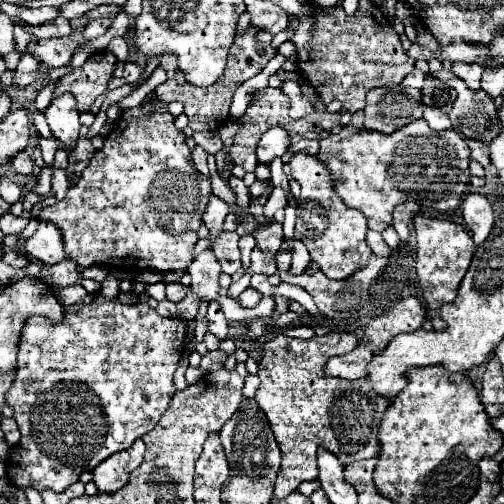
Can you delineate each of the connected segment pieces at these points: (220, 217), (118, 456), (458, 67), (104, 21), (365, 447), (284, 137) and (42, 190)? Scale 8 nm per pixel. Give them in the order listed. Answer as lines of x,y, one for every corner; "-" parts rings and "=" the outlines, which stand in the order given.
216,196
210,198
210,204
206,208
206,214
204,214
204,224
208,226
210,230
210,238
212,238
212,244
214,240
218,238
218,234
222,232
222,224
224,224
224,218
228,214
228,204
=
136,440
128,450
116,452
114,456
108,456
108,460
104,460
104,464
98,464
92,470
98,490
100,492
120,490
126,484
128,474
142,464
144,450
146,450
144,442
=
456,62
452,66
452,72
456,76
460,76
470,90
480,90
480,78
482,78
482,72
484,68
480,64
466,64
466,62
=
110,16
94,18
94,20
92,20
92,22
84,28
84,36
86,36
86,38
96,38
96,36
102,36
102,34
106,34
106,32
110,30
112,22
114,22
114,18
110,18
=
328,332
310,340
276,336
266,342
264,356
258,366
260,388
256,402
268,416
276,442
282,450
282,466
274,490
276,498
286,498
298,488
300,482
318,478
316,452
320,444
340,456
344,466
352,464
352,460
356,462
378,456
380,420
390,400
378,396
370,388
368,380
328,378
322,372
330,356
346,354
356,344
358,338
348,332
=
272,128
264,132
264,136
258,142
256,156
260,164
270,164
274,158
282,156
286,148
290,146
290,136
282,128
=
42,168
40,172
38,172
38,188
36,188
36,194
40,194
40,196
44,196
44,194
48,194
50,192
50,174
52,174
52,168

